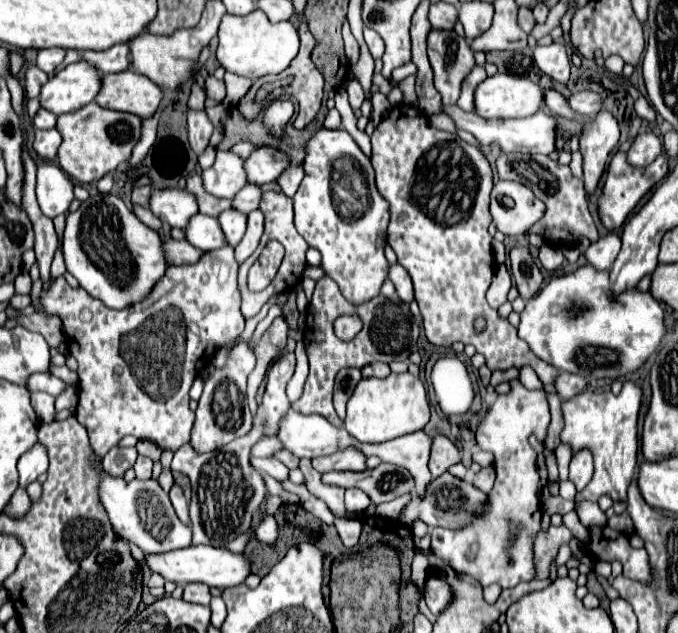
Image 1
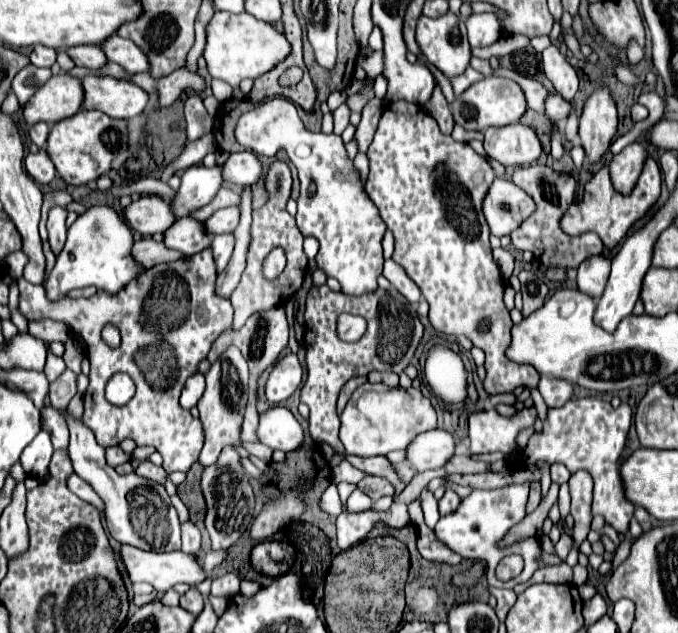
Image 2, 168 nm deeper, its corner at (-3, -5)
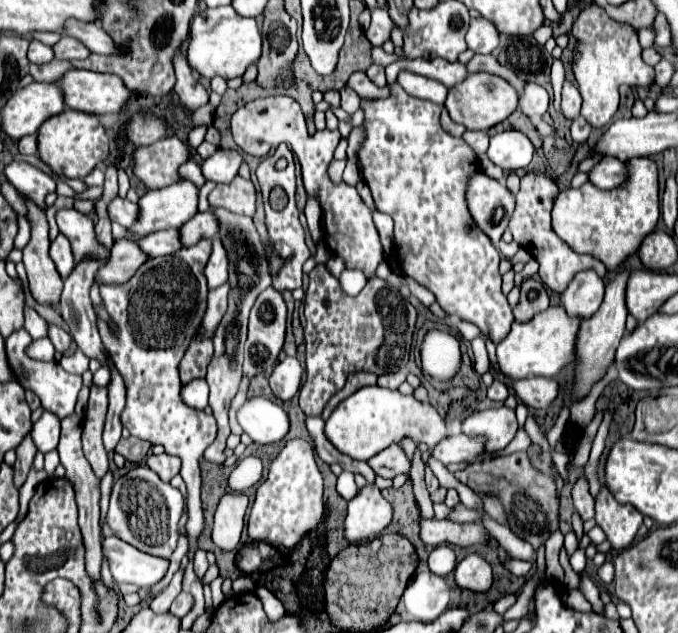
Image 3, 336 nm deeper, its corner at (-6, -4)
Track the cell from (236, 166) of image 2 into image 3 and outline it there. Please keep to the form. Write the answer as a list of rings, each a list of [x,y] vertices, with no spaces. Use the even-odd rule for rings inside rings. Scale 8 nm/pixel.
[[[216,149],[214,155],[202,161],[202,175],[214,183],[230,183],[238,173],[242,155],[234,149]]]

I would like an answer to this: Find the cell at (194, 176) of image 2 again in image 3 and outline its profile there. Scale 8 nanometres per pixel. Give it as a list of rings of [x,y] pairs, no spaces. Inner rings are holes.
[[[180,181],[158,191],[146,191],[138,199],[138,223],[130,227],[132,241],[160,229],[182,227],[198,211],[198,187],[192,181]]]

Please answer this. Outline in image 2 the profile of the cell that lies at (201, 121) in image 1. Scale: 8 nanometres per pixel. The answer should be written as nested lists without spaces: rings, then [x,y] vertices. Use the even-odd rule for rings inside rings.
[[[191,94],[185,102],[185,120],[187,120],[187,140],[195,142],[201,136],[213,130],[213,116],[203,106],[201,96]]]

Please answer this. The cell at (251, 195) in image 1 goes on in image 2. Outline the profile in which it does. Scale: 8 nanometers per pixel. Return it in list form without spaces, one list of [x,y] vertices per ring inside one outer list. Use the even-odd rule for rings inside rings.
[[[239,206],[223,208],[215,212],[209,220],[205,220],[205,230],[209,236],[223,234],[223,232],[235,232],[235,228],[239,226],[239,216],[241,216]]]

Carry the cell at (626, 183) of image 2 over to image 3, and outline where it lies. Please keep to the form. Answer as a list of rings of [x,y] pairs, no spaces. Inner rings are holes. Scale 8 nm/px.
[[[602,157],[590,171],[588,181],[598,189],[612,189],[622,185],[626,179],[626,167],[614,157]]]

